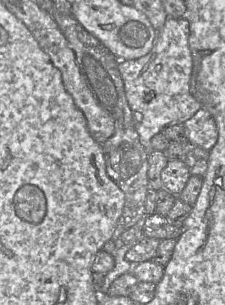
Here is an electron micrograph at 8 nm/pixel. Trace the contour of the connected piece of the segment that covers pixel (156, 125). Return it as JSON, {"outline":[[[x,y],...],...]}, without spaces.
{"outline":[[[168,17],[149,53],[138,59],[120,60],[118,63],[134,126],[147,151],[153,151],[151,139],[155,134],[170,124],[185,123],[202,108],[190,92],[193,58],[189,35],[187,18]]]}

